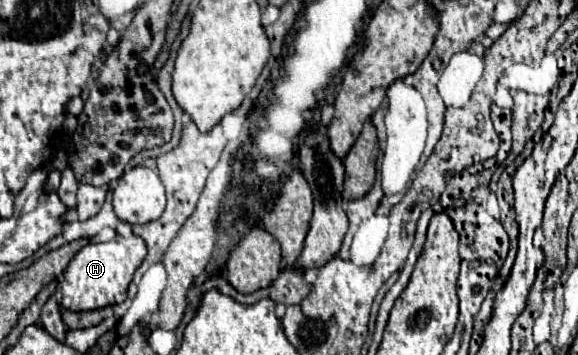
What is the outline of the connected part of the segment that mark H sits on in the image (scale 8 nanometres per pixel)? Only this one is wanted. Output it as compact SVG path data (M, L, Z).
M116 235L108 243L88 243L84 249L76 253L76 257L66 267L64 277L60 279L62 307L80 313L102 309L106 305L112 305L114 301L124 301L128 295L128 285L138 267L142 265L144 257L146 257L146 243L136 235L130 237Z

